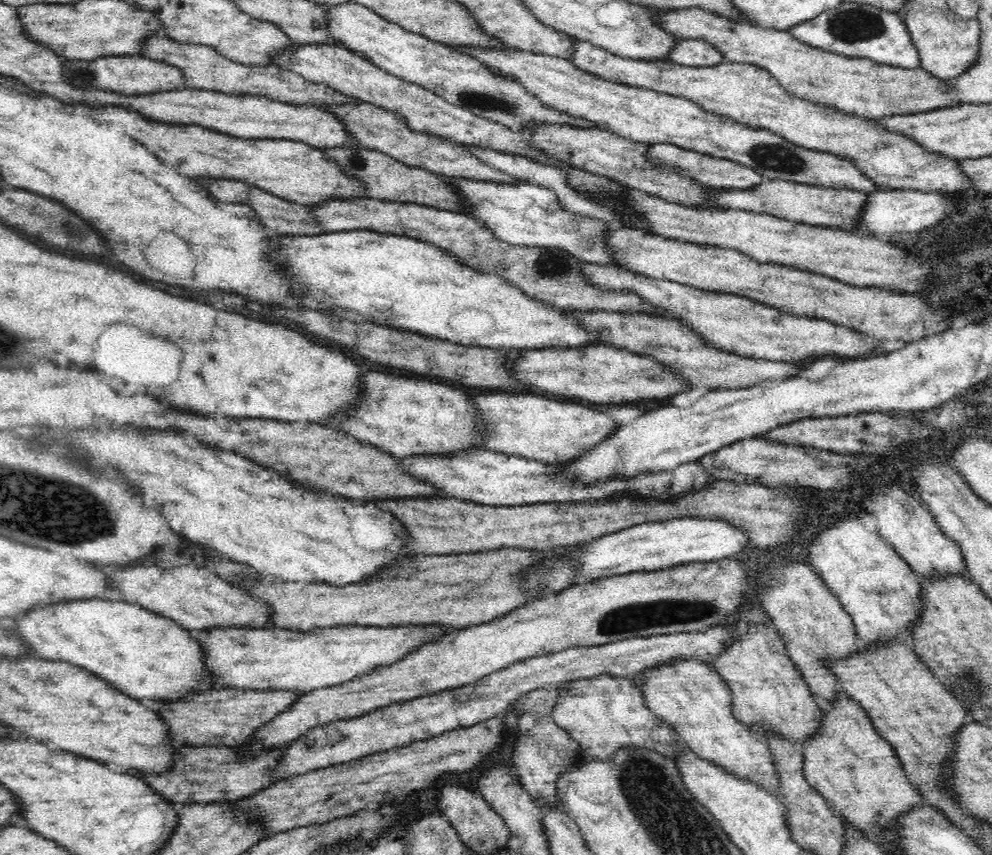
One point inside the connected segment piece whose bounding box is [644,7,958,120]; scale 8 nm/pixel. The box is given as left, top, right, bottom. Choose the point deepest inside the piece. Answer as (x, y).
(857, 86)

